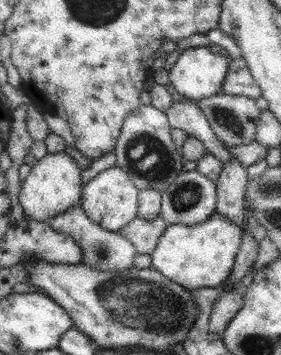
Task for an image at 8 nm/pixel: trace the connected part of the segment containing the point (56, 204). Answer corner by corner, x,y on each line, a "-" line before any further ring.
64,152
46,153
36,165
33,165
28,176
21,181
17,194
19,205
28,220
48,222
57,214
80,205
81,200
80,170
74,159

